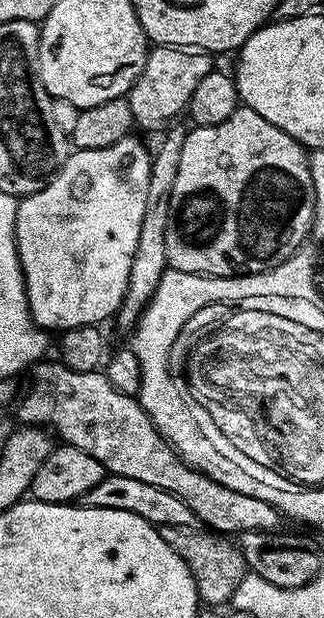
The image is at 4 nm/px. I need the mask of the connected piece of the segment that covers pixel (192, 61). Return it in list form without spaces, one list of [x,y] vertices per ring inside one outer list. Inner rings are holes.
[[[160,46],[149,55],[147,71],[156,72],[156,77],[148,84],[148,92],[144,92],[143,83],[136,83],[127,94],[128,105],[132,111],[133,121],[144,128],[160,128],[167,120],[175,118],[179,112],[187,109],[190,98],[194,94],[194,86],[206,78],[210,71],[209,57],[204,54],[193,54],[171,46]]]

